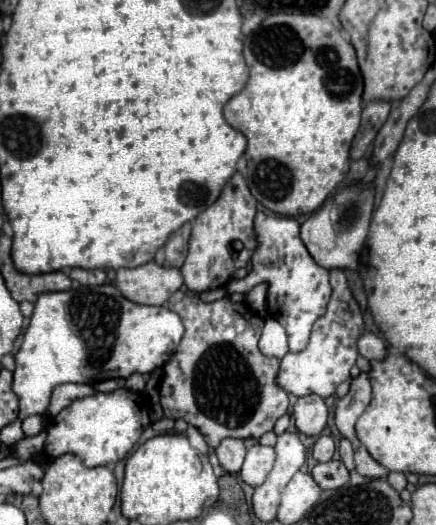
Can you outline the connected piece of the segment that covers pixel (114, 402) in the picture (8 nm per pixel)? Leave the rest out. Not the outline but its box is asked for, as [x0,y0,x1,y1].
[44,389,150,467]

